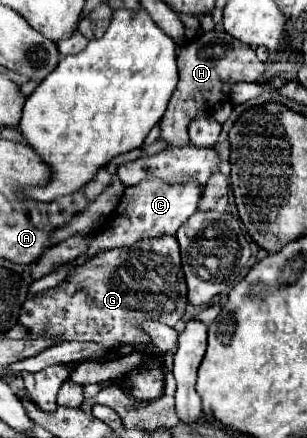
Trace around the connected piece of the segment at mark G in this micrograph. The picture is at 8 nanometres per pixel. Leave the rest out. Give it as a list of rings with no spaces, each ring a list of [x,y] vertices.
[[[176,236],[142,238],[138,244],[128,248],[114,248],[96,254],[86,264],[78,266],[70,276],[44,292],[38,292],[26,300],[20,312],[20,324],[30,330],[32,336],[52,336],[56,340],[90,340],[102,344],[106,350],[114,350],[118,344],[132,344],[136,350],[154,352],[148,334],[140,328],[144,320],[158,320],[166,326],[174,326],[186,308],[186,278],[180,266],[180,250]]]

